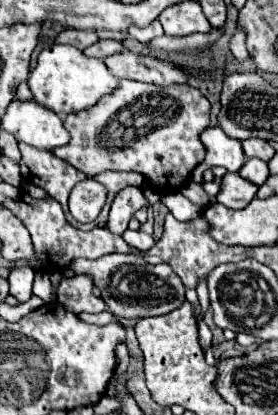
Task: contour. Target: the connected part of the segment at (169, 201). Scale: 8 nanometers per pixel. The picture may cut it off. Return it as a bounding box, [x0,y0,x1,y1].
[160,192,202,220]

